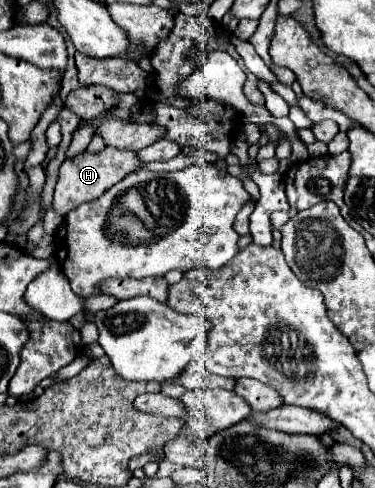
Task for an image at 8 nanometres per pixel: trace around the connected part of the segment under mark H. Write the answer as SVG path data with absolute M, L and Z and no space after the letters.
M108 146L94 154L86 150L74 158L66 158L58 170L58 182L56 182L56 190L54 190L52 208L58 214L66 216L72 208L78 208L80 204L102 196L104 190L118 184L126 174L138 170L140 164L142 164L142 160L136 156L134 150L118 150L118 148L108 148Z

